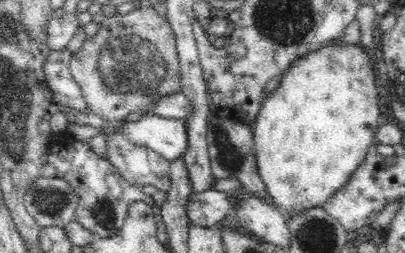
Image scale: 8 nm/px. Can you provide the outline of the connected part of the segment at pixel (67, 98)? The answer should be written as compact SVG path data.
M50 50L44 61L44 74L47 86L53 94L53 98L59 102L60 111L66 113L69 110L84 110L87 104L80 87L70 74L70 62L72 54L66 50Z

